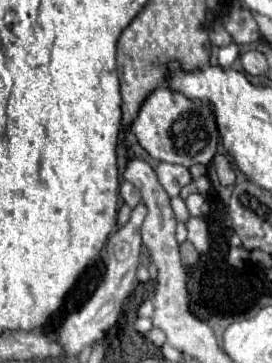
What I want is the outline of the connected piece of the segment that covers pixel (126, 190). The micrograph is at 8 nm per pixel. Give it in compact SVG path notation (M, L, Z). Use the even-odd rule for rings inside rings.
M124 181L124 183L120 185L120 195L122 195L122 199L126 201L126 205L130 205L132 209L134 209L138 203L142 203L140 191L138 191L132 183L128 183L128 181Z

